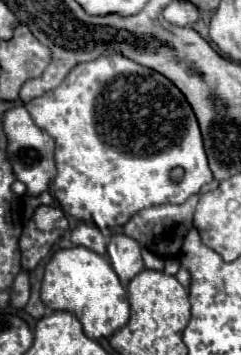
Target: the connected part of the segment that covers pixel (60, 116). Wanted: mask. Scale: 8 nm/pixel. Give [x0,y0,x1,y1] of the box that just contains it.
[25,53,213,229]

